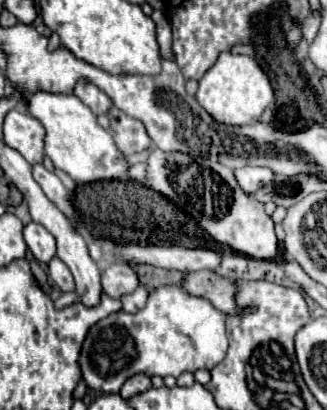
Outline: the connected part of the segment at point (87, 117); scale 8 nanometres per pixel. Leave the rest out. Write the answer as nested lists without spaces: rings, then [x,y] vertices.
[[[38,91],[30,97],[28,111],[46,127],[46,155],[52,159],[56,169],[62,169],[74,181],[94,183],[128,173],[128,163],[124,155],[120,155],[116,143],[112,143],[112,135],[98,125],[96,115],[84,107],[76,95]]]

